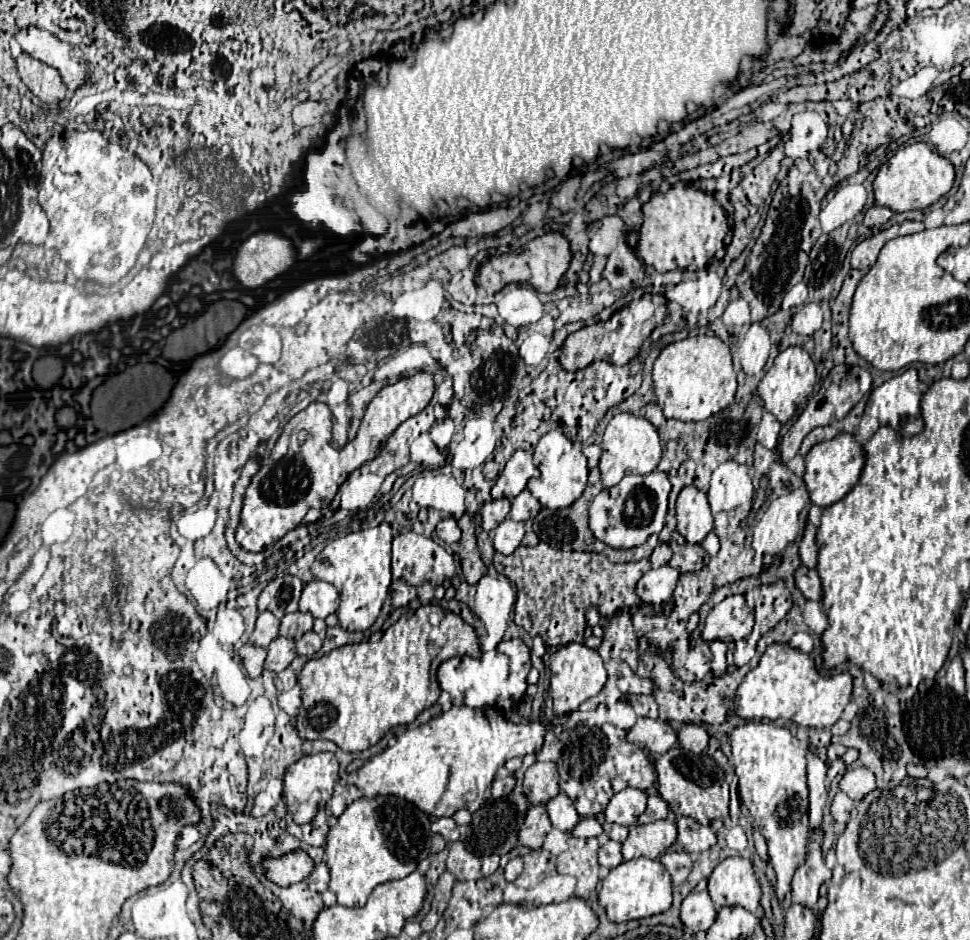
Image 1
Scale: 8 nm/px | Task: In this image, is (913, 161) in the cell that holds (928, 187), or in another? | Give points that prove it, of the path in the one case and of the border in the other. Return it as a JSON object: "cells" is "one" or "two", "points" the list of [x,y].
{"cells":"one","points":[[913,173]]}

